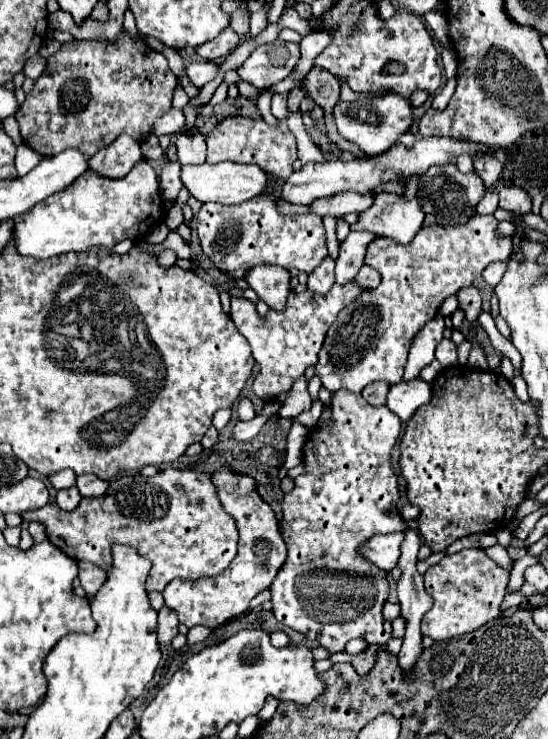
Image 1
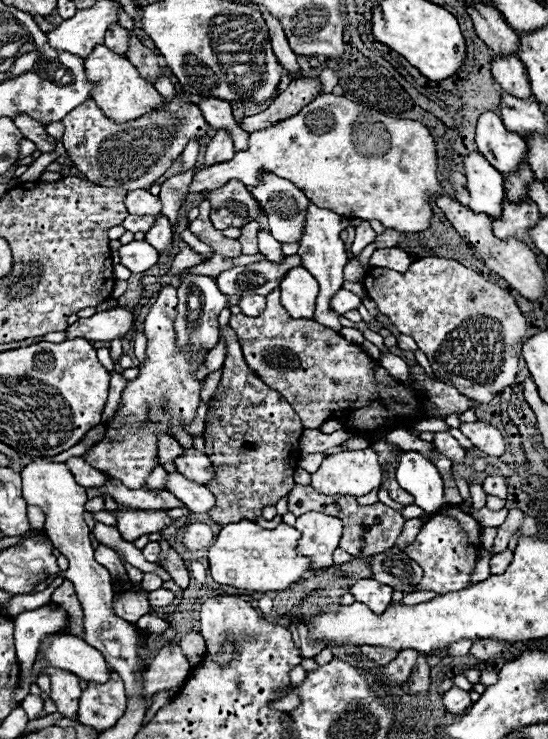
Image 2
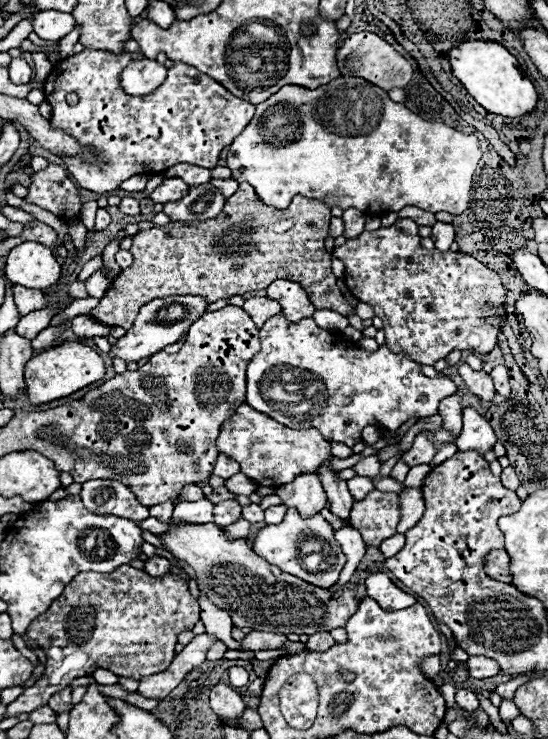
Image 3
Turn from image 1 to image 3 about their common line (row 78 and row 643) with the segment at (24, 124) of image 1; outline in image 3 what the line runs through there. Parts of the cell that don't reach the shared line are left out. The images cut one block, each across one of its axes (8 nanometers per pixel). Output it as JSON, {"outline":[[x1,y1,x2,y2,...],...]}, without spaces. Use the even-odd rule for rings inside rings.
{"outline":[[128,564,118,566,110,574,80,572,70,584,64,586,64,592,50,604,50,608,30,624,26,636,46,652,44,678,40,678,32,688,24,690,24,694,18,696,6,708,6,718,46,706,56,692,68,688,76,678,90,676,96,668,104,668,116,676,134,680,166,670,174,658,174,646,178,642,178,634,184,630,192,630,198,620,200,620,198,602,190,594,188,580,182,580,180,574,168,572,164,576,154,578,148,576,144,570,136,570]]}

